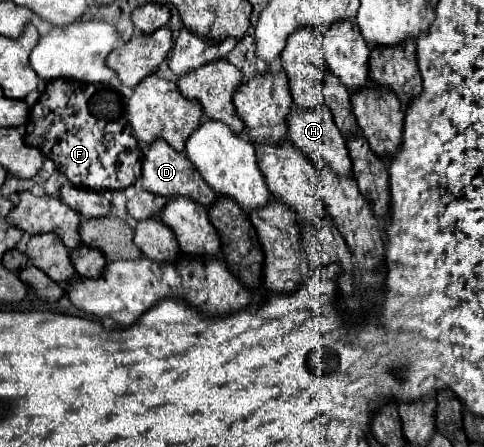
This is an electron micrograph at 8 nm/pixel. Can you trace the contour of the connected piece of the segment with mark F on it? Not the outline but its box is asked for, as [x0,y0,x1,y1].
[26,79,142,191]

